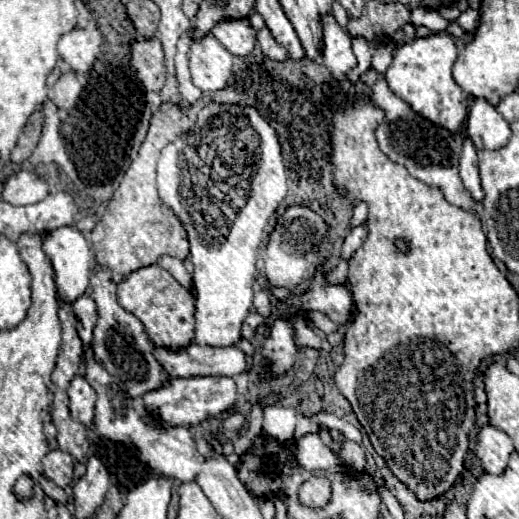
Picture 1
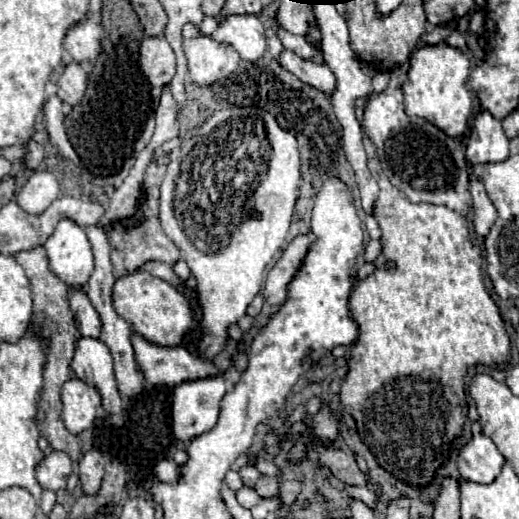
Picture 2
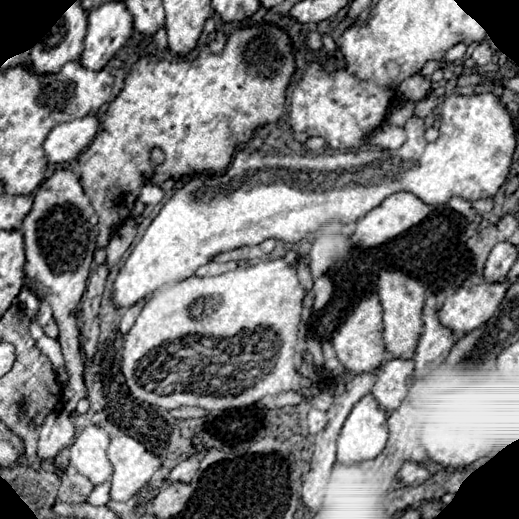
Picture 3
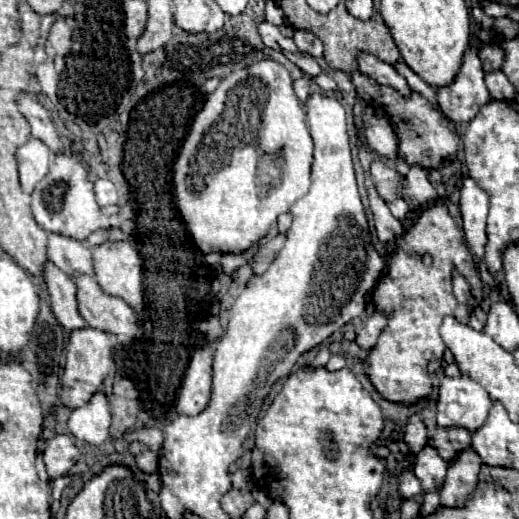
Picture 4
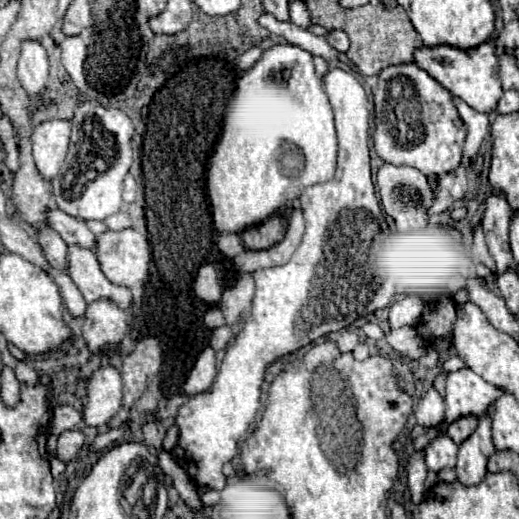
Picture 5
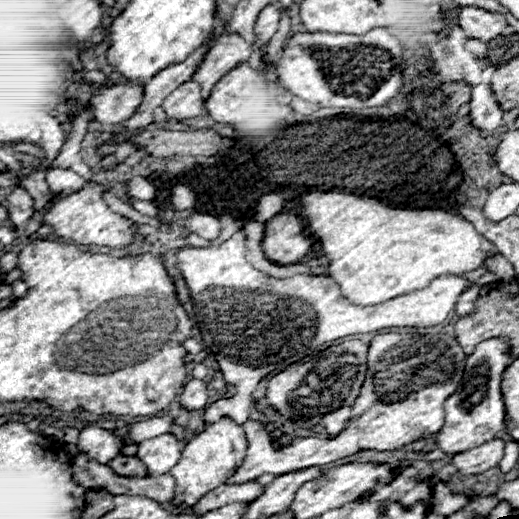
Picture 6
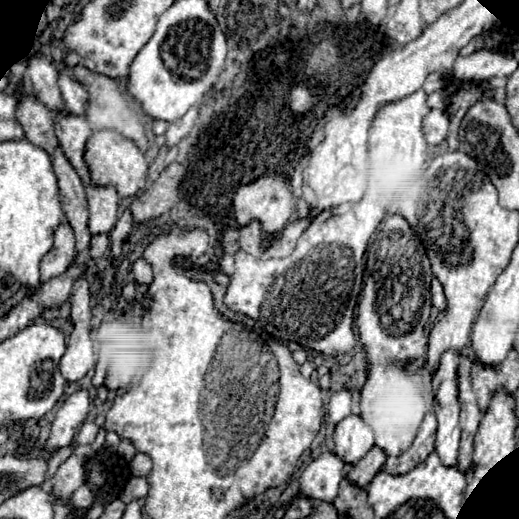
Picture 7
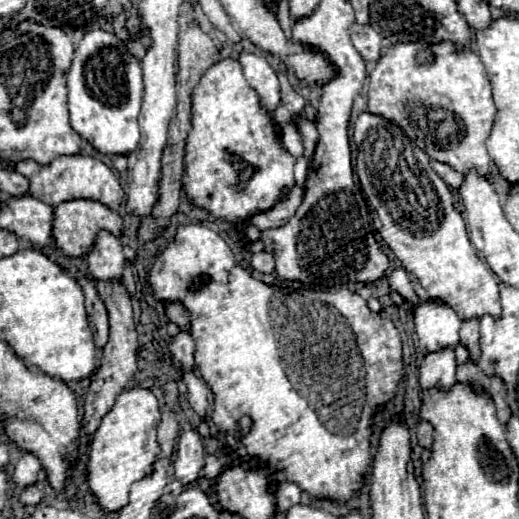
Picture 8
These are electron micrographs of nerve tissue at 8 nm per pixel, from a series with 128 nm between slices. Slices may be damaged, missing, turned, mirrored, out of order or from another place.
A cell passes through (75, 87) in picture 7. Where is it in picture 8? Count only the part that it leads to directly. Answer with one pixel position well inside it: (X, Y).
(14, 185)

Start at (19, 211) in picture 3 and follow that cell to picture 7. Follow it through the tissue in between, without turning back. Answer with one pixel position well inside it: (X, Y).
(513, 164)

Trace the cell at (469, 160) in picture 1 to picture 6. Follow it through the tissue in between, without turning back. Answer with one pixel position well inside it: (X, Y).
(278, 495)

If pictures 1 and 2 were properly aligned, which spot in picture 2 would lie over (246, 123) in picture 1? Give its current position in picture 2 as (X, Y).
(252, 139)

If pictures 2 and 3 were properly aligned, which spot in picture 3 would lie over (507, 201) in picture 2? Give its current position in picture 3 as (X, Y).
(33, 136)

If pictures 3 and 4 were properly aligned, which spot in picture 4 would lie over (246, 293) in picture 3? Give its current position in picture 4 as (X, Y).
(244, 227)

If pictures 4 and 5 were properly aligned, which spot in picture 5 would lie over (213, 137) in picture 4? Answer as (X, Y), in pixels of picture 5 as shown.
(233, 133)

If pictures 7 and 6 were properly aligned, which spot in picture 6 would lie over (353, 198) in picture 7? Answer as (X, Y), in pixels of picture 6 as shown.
(361, 294)

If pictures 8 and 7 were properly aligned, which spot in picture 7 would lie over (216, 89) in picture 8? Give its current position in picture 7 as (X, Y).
(285, 102)

